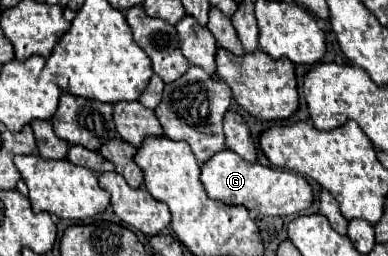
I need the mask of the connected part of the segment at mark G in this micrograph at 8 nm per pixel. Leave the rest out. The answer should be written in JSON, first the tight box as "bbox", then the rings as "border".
{"bbox":[201,149,313,215],"border":[[[229,149],[215,153],[215,157],[201,167],[201,181],[211,199],[221,203],[243,203],[255,215],[295,215],[309,209],[313,203],[313,189],[303,177],[291,171],[249,163]]]}

